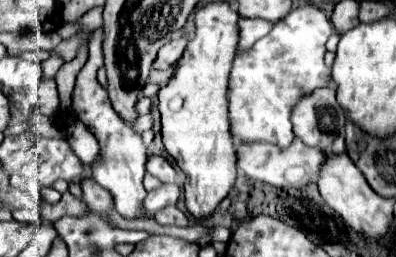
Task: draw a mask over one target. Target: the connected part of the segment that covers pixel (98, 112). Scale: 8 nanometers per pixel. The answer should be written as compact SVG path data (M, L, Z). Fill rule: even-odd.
M96 29L94 39L90 41L90 55L76 78L76 89L72 93L72 109L76 113L76 119L80 119L100 143L100 153L92 163L92 177L112 193L116 211L122 217L126 219L150 217L148 211L144 209L146 189L142 185L144 163L148 159L146 147L140 135L114 111L106 89L96 81L100 67L102 67L102 29Z

